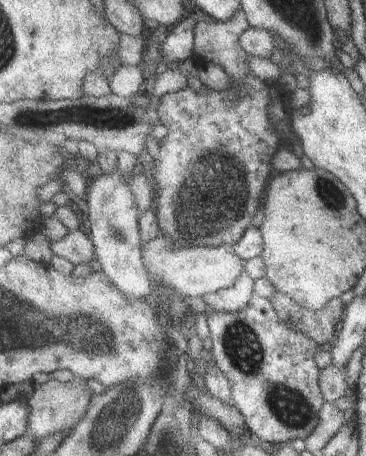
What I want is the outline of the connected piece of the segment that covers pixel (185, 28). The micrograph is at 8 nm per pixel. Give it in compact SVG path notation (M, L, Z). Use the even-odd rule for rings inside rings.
M187 16L171 28L164 46L165 56L171 62L171 66L176 68L195 56L196 24L193 18Z

